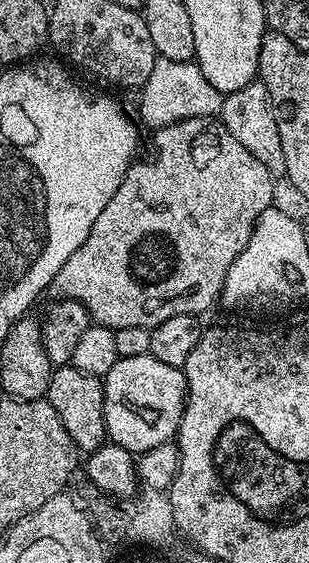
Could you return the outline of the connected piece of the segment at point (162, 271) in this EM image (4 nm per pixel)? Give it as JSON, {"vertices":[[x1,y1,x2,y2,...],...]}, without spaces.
{"vertices":[[217,117,189,118,173,122,153,131,152,137,158,151,147,162,141,162,141,160,131,162,120,188,116,188,116,196,112,196,112,200,104,204,104,212,96,216,96,224,92,224,88,232,88,240,84,240,84,244,80,244,80,248,76,248,76,252,68,256,64,268,56,272,49,288,49,293,54,294,55,299,71,298,73,302,79,302,97,325,106,326,112,331,137,326,153,328,156,324,181,314,202,316,213,302,217,303,221,299,222,285,228,276,228,268,232,268,236,256,244,252,258,217,265,210,271,209,273,203,270,201,274,198,275,175,270,174,268,168,264,168,264,164,260,164,260,160,256,160,256,156,252,156,252,152,248,152,248,148,244,148,244,144,240,144,240,140,236,140,236,136,232,136,232,132,228,132,228,128]]}

